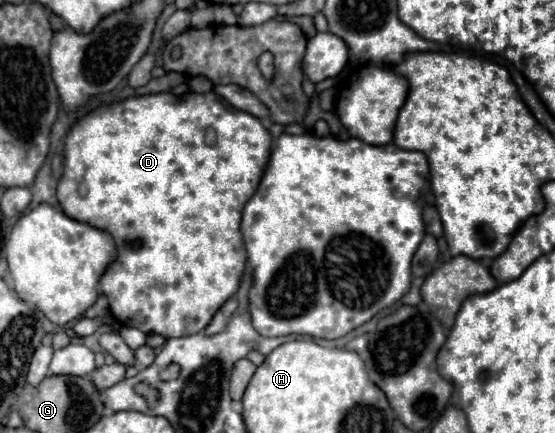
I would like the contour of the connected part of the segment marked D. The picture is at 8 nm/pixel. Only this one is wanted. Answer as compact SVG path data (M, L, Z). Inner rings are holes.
M156 93L156 95L142 95L142 97L130 97L120 103L104 105L98 107L84 117L80 117L68 131L66 143L64 143L64 153L62 153L62 177L58 181L58 201L62 211L78 221L86 221L92 227L98 229L108 229L112 237L116 239L118 247L118 257L106 267L104 275L100 277L100 293L106 295L110 303L110 313L116 317L118 323L136 327L144 333L158 333L166 339L170 337L184 337L184 335L194 335L200 333L214 313L220 309L220 305L230 299L240 285L240 277L244 271L246 263L246 251L242 243L242 233L240 233L240 217L244 209L244 197L252 197L254 189L260 183L260 177L264 173L264 167L268 163L270 155L270 145L272 137L264 129L258 117L252 117L250 113L238 111L230 107L224 99L218 95L210 93L184 93L184 95L174 95L174 93Z

